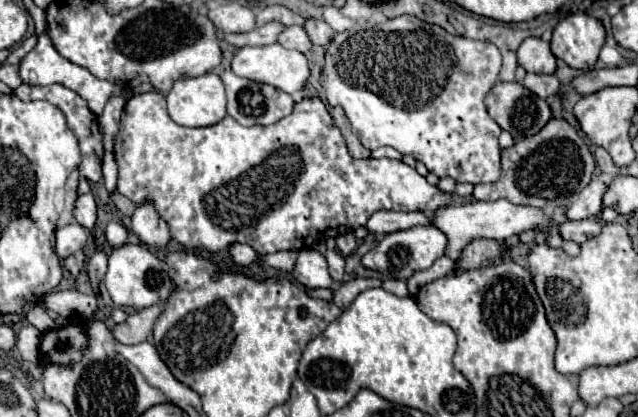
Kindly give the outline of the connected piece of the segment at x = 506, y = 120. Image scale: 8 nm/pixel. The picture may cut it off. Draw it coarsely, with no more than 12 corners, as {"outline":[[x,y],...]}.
{"outline":[[497,82],[489,116],[513,140],[537,134],[549,104],[517,82]]}

